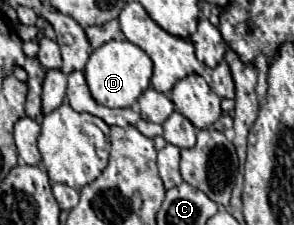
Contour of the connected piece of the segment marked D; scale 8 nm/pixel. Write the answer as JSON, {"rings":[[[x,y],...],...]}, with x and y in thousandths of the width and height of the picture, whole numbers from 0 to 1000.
{"rings":[[[388,173],[320,218],[293,298],[293,369],[313,431],[354,476],[449,476],[456,449],[510,387],[517,262],[456,191],[429,173]]]}

